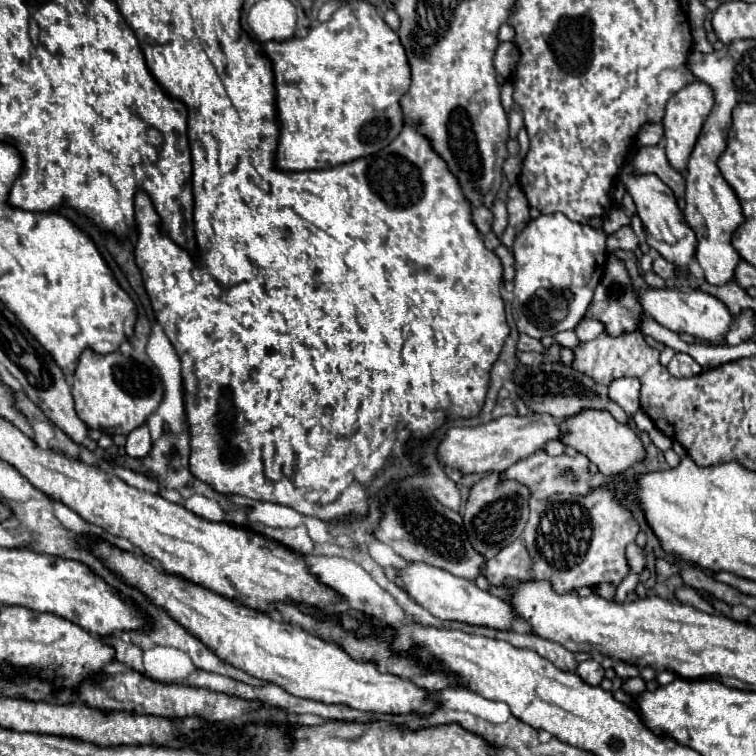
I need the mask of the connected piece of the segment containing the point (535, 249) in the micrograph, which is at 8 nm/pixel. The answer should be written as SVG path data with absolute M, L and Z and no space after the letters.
M561 213L541 215L517 235L513 319L519 333L543 339L559 331L575 331L593 301L593 291L605 271L607 249L603 229L569 221Z

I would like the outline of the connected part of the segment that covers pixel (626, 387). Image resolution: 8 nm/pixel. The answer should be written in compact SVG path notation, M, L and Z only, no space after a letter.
M627 377L627 379L617 379L609 385L609 397L623 407L627 415L637 413L639 405L639 395L641 395L641 383L637 377Z

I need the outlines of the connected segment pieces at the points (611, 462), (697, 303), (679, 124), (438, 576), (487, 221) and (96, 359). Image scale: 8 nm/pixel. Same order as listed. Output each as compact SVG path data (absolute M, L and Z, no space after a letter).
M585 409L579 415L565 419L561 423L561 427L565 431L569 429L569 435L565 435L563 443L573 447L575 451L583 453L593 465L599 467L599 471L603 475L619 475L621 471L633 467L635 463L645 461L645 457L647 457L643 441L637 437L637 433L629 425L615 421L607 411Z
M651 289L643 293L641 305L645 313L661 323L663 327L675 331L675 333L689 333L695 339L709 341L709 343L719 343L725 341L725 335L731 331L735 317L717 301L717 297L709 297L709 293L701 293L699 289L691 291L679 291L679 289Z
M693 81L679 89L669 101L667 101L667 113L663 117L663 127L665 127L665 153L673 169L683 171L687 167L689 155L693 151L693 145L701 133L701 127L705 123L705 117L709 115L713 107L713 89L705 85L703 81Z
M411 563L409 567L399 569L399 575L405 581L405 591L409 593L409 597L413 597L421 607L425 607L431 615L439 619L451 619L451 621L461 621L467 625L481 625L481 627L499 629L499 631L509 631L511 623L519 619L515 609L507 601L491 595L489 591L481 591L475 583L455 577L449 571L437 569L433 565Z
M485 207L473 209L473 223L481 235L487 235L491 231L491 219L493 219L491 209L485 209Z
M85 349L73 377L73 399L79 419L91 429L119 429L123 435L129 435L133 429L137 429L137 425L147 423L149 415L157 411L163 393L163 381L155 369L121 353L99 355Z

